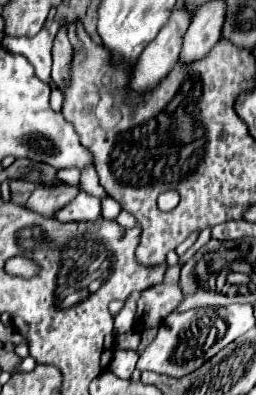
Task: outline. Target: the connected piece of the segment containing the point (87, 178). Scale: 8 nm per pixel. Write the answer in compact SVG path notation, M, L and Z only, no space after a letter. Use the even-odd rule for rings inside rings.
M86 167L86 171L82 171L82 189L88 193L88 195L94 195L94 197L108 197L108 193L104 191L104 187L100 185L98 181L98 175L96 175L96 169L94 167Z

